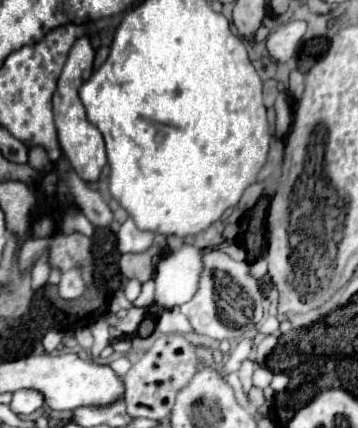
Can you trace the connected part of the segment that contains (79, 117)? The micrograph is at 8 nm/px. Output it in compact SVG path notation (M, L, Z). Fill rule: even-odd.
M79 37L75 41L71 53L69 53L69 59L63 67L63 73L59 77L59 83L57 83L57 91L53 95L53 111L55 111L55 127L57 127L57 139L59 139L59 147L63 151L63 155L69 159L71 163L71 169L83 179L83 181L89 181L89 183L95 183L107 163L107 157L105 157L105 143L103 143L103 137L99 133L99 129L95 125L91 125L87 121L87 115L85 115L85 107L79 99L79 87L85 83L85 81L93 73L95 50L91 45L89 37Z

